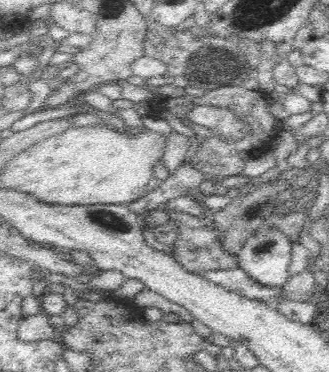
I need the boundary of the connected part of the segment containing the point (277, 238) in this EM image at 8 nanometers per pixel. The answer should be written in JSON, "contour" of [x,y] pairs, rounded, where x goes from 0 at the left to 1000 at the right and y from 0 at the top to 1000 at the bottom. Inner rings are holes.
{"contour":[[[830,613],[787,616],[763,629],[717,683],[720,718],[793,766],[857,772],[878,750],[888,648]]]}

